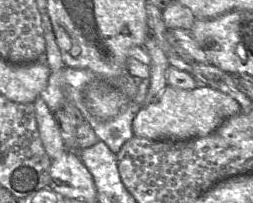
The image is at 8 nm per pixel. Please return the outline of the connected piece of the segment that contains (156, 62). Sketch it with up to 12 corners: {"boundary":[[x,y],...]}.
{"boundary":[[152,35],[144,47],[151,57],[150,75],[139,80],[132,100],[141,107],[158,99],[170,66]]}

